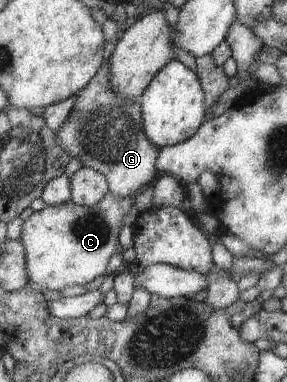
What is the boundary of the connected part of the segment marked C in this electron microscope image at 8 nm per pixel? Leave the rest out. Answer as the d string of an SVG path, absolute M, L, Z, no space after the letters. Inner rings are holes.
M109 192L101 203L92 207L69 201L34 211L24 222L19 238L25 246L29 283L60 291L66 290L66 286L94 284L99 276L108 276L106 268L110 268L110 258L118 253L118 244L122 244L119 234L124 226L123 219L134 204L134 197L118 198Z

